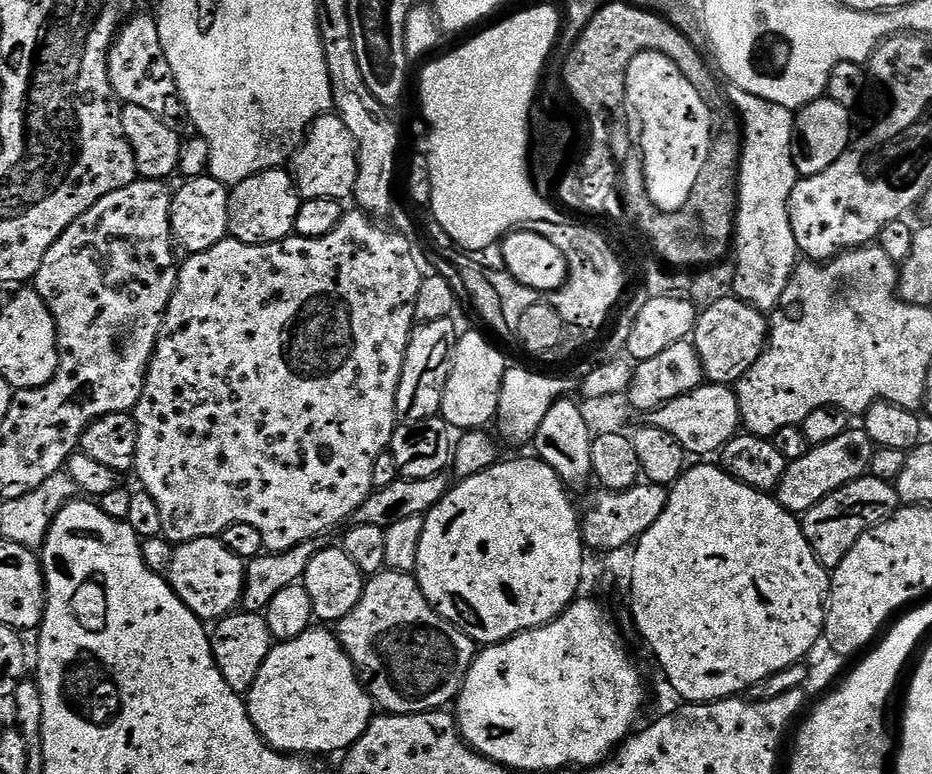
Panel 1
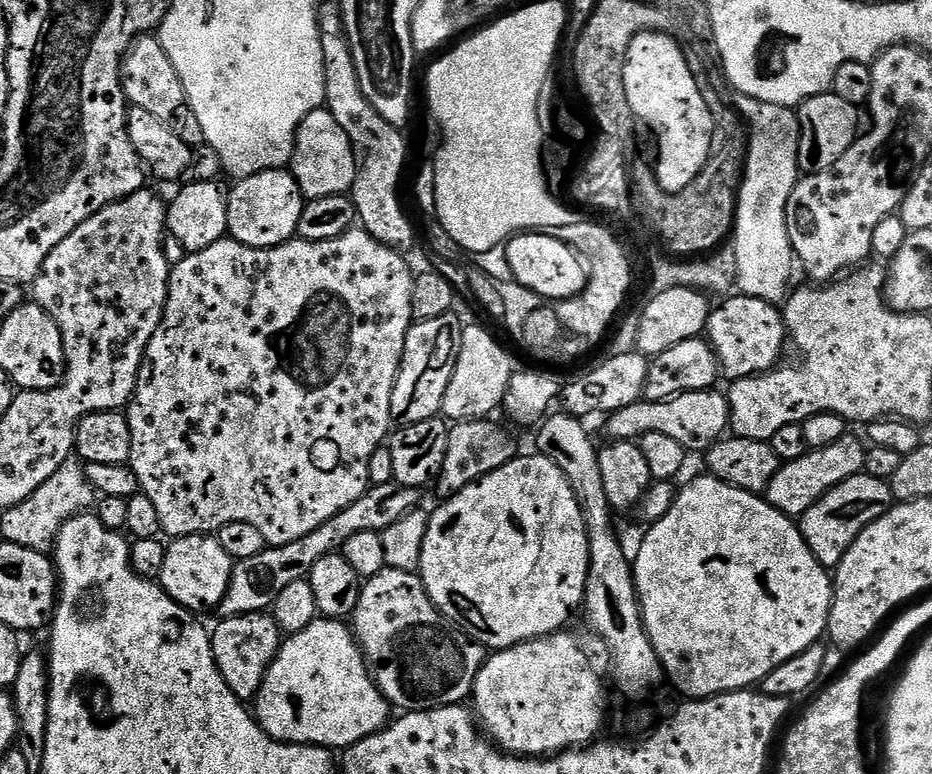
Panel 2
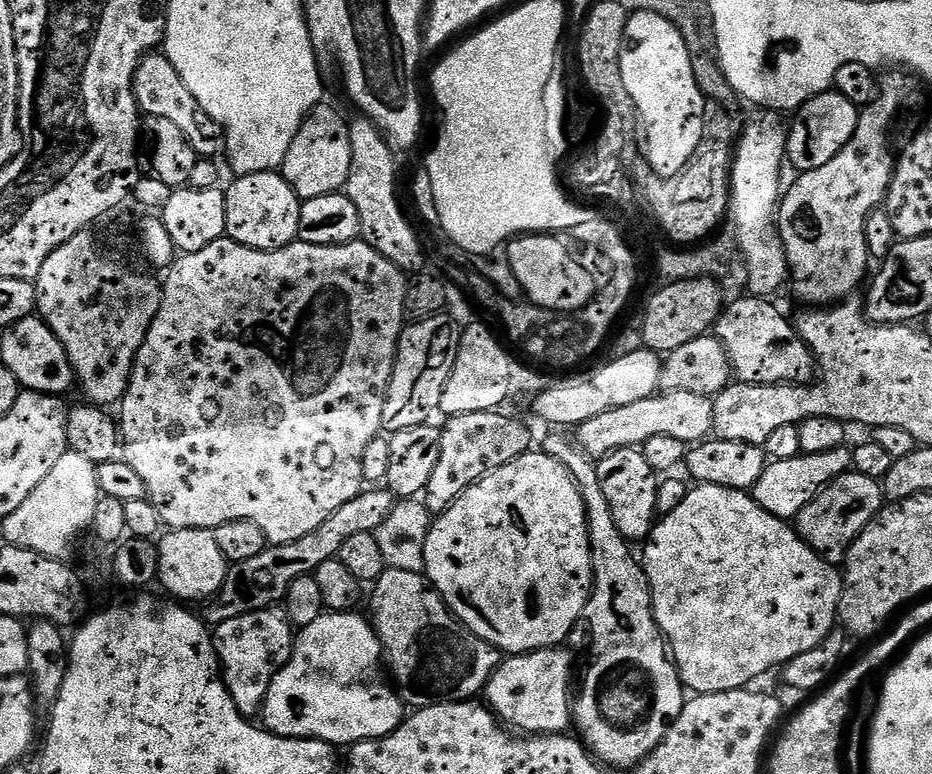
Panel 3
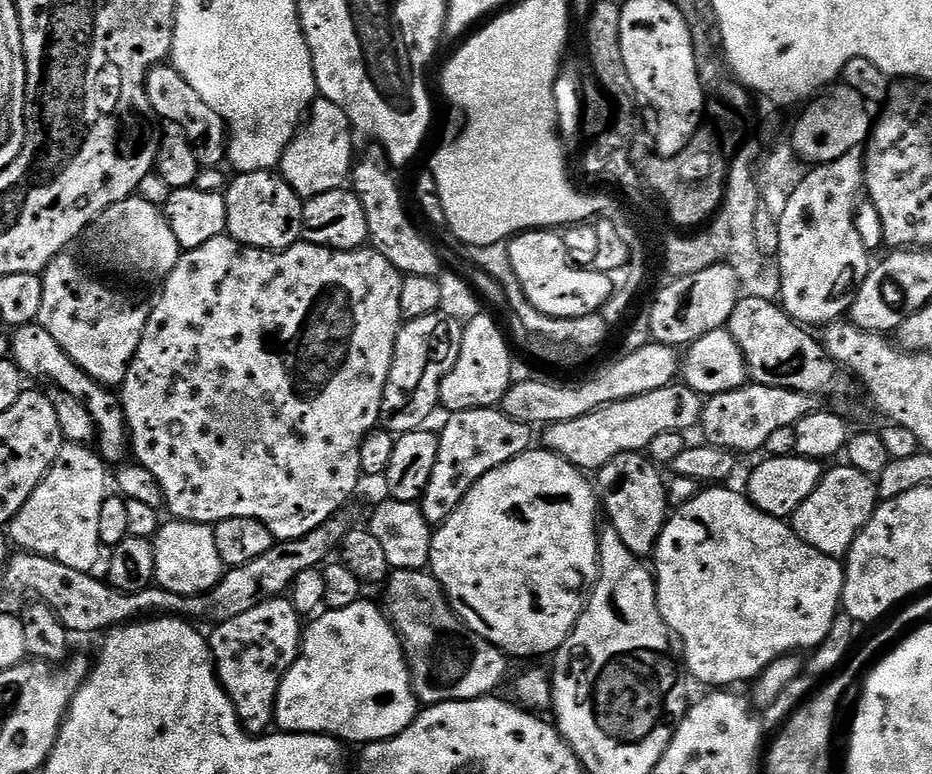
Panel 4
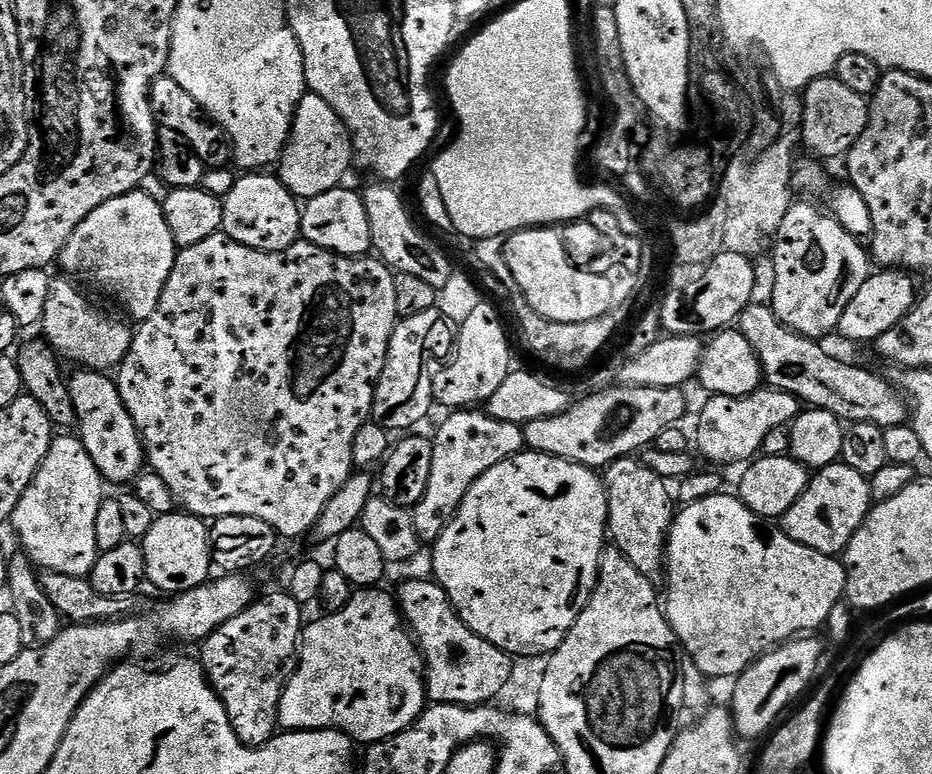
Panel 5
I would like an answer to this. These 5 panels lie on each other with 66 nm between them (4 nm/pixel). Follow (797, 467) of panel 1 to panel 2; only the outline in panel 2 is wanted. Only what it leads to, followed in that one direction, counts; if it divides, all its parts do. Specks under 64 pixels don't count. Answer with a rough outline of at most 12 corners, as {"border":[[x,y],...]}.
{"border":[[846,434],[781,463],[766,499],[799,518],[864,472],[866,444]]}

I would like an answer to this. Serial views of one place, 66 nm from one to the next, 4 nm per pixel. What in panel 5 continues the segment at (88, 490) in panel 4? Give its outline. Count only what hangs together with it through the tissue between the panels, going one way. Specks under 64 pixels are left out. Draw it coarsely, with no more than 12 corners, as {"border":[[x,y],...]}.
{"border":[[55,437],[10,521],[37,569],[88,578],[106,481]]}

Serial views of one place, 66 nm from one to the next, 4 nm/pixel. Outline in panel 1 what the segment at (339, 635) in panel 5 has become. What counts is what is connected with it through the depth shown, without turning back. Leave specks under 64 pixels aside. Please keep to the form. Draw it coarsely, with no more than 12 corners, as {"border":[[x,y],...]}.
{"border":[[333,633],[273,643],[246,694],[278,752],[343,753],[374,701]]}

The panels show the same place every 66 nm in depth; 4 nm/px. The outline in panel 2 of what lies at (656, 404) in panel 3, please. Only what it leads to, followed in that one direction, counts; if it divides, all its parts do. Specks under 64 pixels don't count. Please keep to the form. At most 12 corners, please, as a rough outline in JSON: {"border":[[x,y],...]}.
{"border":[[723,391],[642,398],[607,417],[612,440],[666,434],[707,453],[730,428]]}

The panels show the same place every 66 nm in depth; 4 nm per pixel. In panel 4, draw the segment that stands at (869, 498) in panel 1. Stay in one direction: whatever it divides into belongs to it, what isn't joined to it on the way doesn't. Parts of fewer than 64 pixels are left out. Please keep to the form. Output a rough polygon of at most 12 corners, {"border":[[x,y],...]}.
{"border":[[829,467],[790,526],[837,558],[878,503],[877,481]]}

